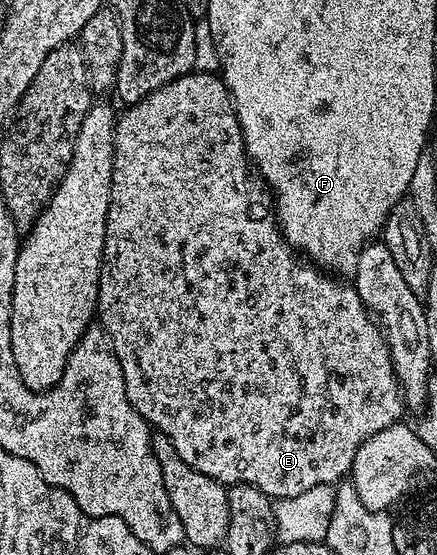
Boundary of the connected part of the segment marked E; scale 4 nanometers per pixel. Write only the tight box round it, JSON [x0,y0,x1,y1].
[96,72,406,499]

